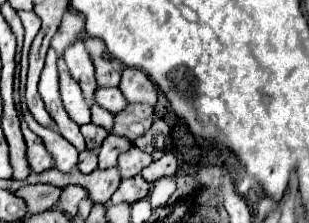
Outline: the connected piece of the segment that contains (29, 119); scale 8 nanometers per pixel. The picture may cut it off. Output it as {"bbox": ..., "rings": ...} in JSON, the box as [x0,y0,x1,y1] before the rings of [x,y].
{"bbox":[22,105,78,173],"rings":[[[22,105],[22,115],[30,131],[42,139],[46,151],[52,155],[54,167],[62,173],[70,173],[74,169],[74,163],[78,163],[78,151],[74,151],[74,145],[66,143],[66,139],[62,139],[62,135],[58,135],[56,131],[50,131],[48,127],[38,127],[38,123],[34,123],[34,117],[26,109],[26,105]]]}

